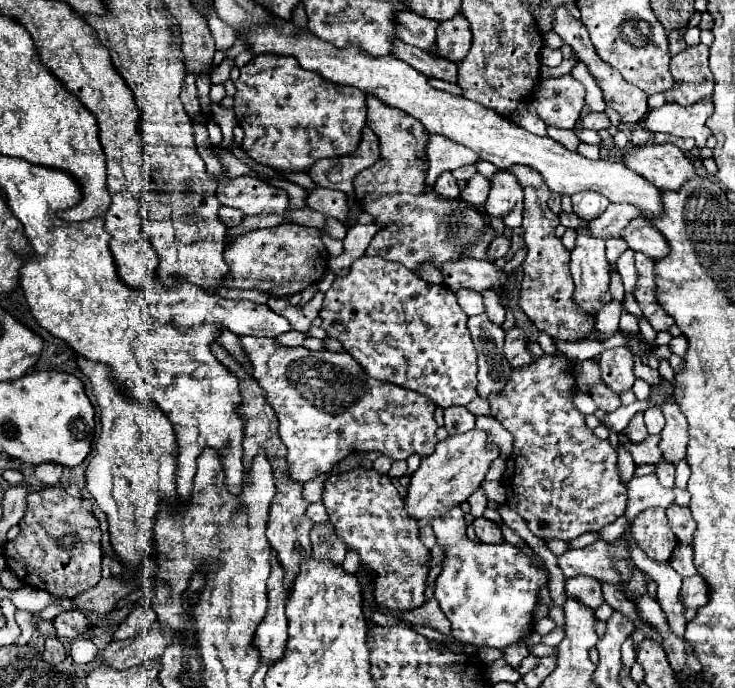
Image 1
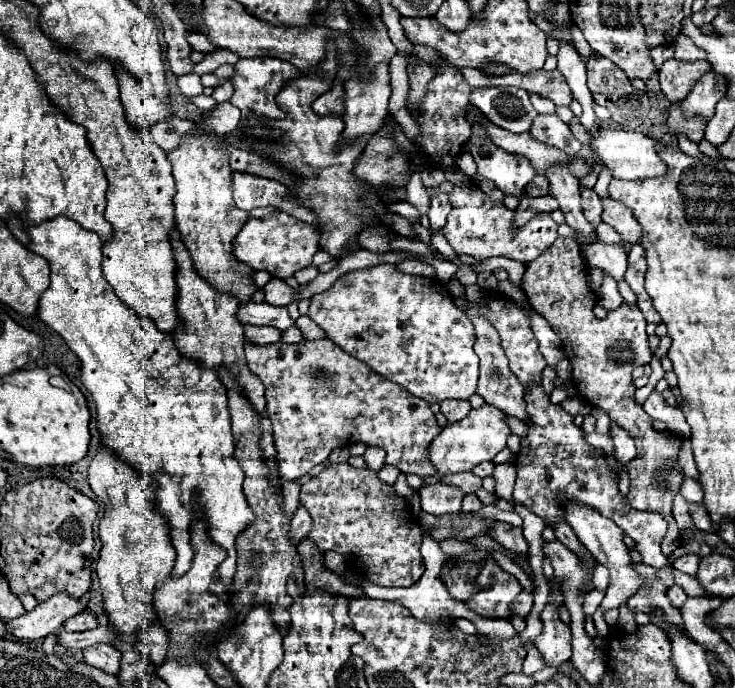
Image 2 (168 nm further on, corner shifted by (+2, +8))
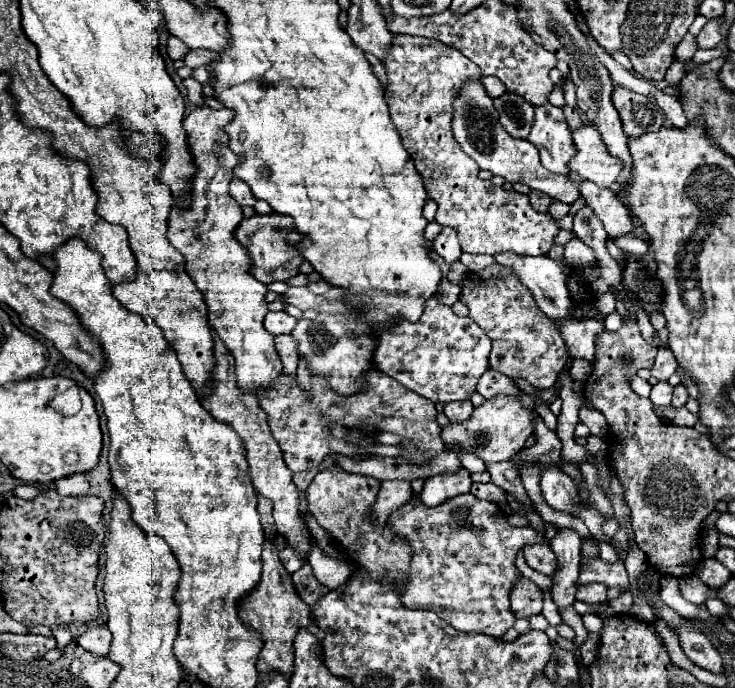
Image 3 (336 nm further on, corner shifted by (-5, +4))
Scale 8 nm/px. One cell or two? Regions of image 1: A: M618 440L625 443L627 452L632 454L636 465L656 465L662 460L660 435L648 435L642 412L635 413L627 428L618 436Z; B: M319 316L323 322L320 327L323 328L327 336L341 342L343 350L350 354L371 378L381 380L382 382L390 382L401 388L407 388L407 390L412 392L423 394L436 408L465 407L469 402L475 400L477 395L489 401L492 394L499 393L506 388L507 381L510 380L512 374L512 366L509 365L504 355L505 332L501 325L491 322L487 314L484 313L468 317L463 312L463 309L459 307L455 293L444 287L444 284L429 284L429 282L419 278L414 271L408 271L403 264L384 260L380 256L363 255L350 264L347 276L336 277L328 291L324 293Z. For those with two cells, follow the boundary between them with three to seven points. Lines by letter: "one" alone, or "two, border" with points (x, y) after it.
A: two, border (623, 433), (628, 439), (635, 442), (639, 442), (648, 435)
B: two, border (468, 317), (466, 327), (469, 330), (476, 352), (476, 392), (478, 394)

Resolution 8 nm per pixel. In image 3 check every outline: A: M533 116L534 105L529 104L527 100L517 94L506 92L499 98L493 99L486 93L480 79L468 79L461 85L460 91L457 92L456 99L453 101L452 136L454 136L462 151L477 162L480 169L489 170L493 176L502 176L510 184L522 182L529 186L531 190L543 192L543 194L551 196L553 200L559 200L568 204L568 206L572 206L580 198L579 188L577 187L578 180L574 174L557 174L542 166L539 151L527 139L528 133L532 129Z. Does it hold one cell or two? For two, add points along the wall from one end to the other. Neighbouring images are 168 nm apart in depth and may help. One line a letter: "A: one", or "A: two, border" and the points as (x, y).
A: two, border (493, 99), (492, 102), (499, 115), (499, 123), (512, 136), (526, 139)

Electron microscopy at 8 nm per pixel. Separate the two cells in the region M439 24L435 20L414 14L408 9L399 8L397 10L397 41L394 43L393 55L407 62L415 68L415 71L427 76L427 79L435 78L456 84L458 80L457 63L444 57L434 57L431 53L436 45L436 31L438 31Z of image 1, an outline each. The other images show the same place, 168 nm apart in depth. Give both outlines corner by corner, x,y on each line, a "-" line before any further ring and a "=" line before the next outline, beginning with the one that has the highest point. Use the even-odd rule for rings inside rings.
408,9
397,10
397,41
424,50
434,50
439,22
419,16
=
395,41
393,55
427,76
427,79
435,78
453,84
458,80
457,63
444,57
434,57
429,50

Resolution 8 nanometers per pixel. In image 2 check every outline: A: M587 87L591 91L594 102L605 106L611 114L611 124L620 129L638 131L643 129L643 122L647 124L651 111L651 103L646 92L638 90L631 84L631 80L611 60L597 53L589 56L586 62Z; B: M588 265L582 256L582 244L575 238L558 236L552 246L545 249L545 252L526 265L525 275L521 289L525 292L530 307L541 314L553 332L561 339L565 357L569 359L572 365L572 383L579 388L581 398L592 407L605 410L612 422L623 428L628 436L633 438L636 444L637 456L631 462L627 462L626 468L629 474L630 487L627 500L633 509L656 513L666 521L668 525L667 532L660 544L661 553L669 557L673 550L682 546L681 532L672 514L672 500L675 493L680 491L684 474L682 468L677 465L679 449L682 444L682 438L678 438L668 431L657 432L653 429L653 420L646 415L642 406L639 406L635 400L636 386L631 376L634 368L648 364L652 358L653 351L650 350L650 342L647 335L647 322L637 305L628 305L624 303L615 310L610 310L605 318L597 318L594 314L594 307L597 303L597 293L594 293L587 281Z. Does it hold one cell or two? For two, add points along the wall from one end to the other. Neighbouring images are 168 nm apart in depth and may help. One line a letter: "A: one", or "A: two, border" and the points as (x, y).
A: one
B: one

